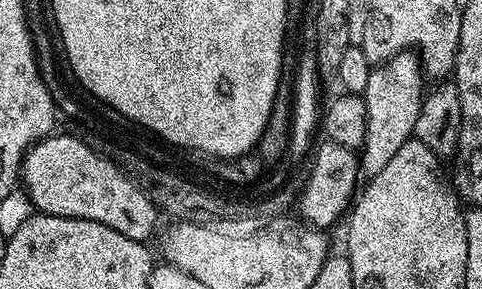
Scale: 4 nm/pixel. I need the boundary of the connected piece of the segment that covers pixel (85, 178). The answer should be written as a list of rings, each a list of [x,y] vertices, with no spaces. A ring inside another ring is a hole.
[[[53,132],[40,139],[29,148],[22,163],[22,186],[26,197],[41,214],[66,216],[94,220],[98,224],[106,224],[106,228],[114,228],[114,232],[122,232],[122,236],[130,236],[134,240],[144,242],[156,230],[156,214],[158,207],[150,201],[147,194],[124,173],[115,163],[87,146],[83,140],[73,134]]]

